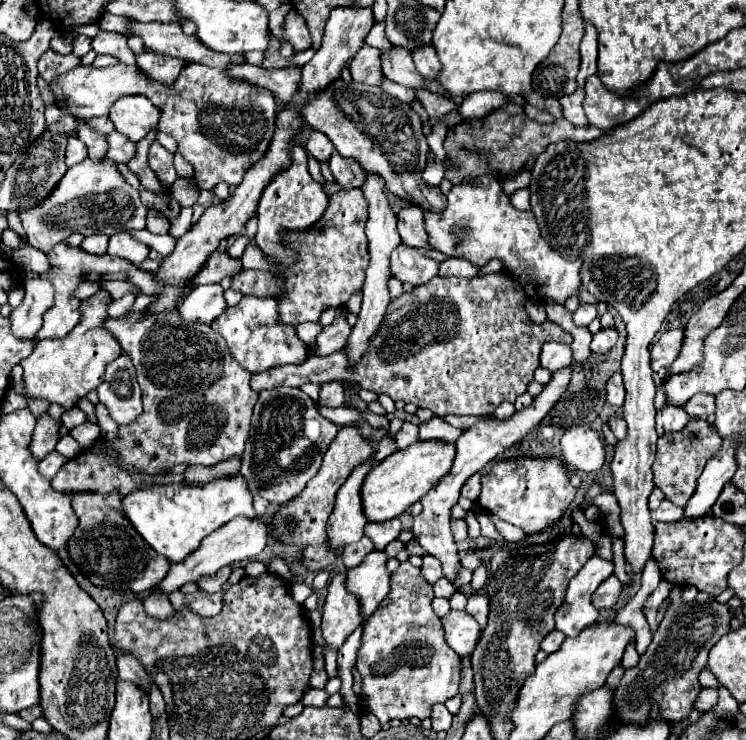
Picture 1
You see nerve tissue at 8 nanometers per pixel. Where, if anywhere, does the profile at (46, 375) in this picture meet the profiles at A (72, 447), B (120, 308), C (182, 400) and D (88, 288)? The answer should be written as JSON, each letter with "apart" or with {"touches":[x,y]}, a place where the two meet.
{"A":"apart","B":{"touches":[106,307]},"C":{"touches":[112,334]},"D":{"touches":[91,295]}}

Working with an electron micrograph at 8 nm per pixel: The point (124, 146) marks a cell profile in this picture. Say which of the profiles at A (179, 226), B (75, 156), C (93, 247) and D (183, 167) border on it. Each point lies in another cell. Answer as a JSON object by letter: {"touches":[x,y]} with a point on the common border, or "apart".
{"A":"apart","B":"apart","C":"apart","D":"apart"}

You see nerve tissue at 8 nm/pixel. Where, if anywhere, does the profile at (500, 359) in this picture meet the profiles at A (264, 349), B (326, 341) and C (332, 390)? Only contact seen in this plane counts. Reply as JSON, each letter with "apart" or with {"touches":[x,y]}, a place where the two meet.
{"A":{"touches":[280,365]},"B":{"touches":[330,353]},"C":{"touches":[332,379]}}

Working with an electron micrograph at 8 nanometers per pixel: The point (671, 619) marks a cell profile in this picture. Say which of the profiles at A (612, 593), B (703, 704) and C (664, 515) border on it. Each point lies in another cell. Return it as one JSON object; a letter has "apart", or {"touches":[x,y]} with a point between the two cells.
{"A":"apart","B":{"touches":[697,697]},"C":"apart"}

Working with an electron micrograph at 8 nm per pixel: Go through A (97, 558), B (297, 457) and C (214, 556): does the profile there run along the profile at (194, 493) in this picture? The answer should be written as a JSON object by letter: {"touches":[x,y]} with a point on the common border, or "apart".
{"A":{"touches":[141,535]},"B":{"touches":[246,484]},"C":{"touches":[211,533]}}

